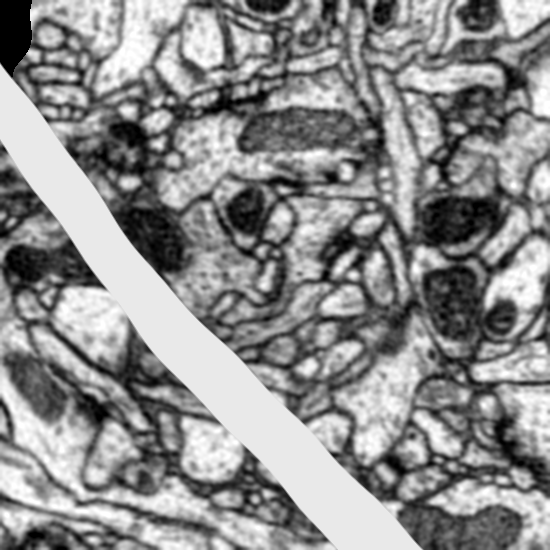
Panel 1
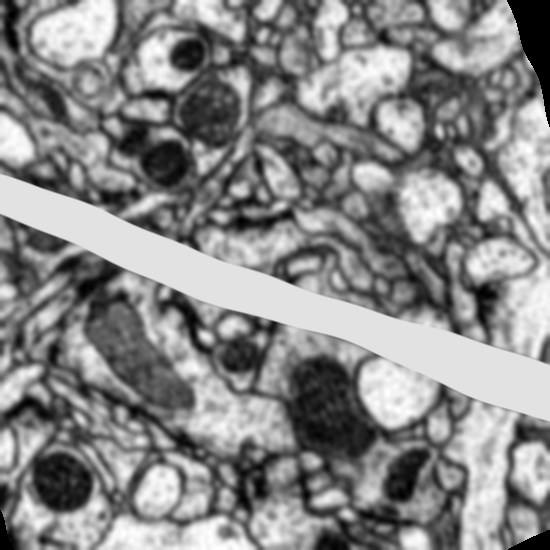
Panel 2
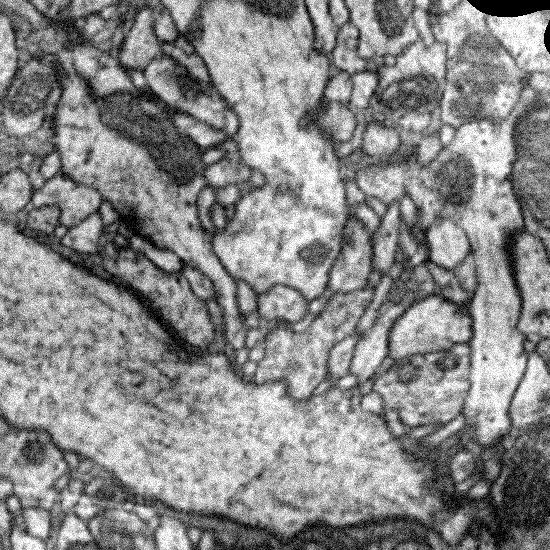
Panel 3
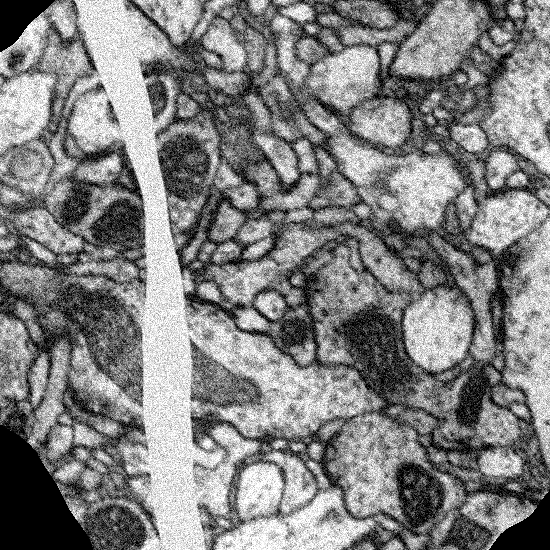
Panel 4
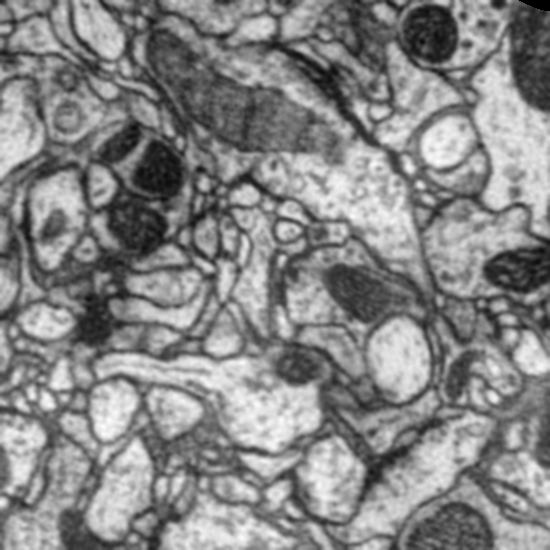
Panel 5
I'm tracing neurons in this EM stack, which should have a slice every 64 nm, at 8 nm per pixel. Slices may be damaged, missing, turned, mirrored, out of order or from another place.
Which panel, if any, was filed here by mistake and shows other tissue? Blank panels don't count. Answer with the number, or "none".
3

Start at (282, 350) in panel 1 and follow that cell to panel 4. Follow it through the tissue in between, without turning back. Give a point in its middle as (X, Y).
(341, 192)

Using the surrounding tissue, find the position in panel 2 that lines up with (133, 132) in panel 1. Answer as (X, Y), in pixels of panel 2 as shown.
(257, 494)

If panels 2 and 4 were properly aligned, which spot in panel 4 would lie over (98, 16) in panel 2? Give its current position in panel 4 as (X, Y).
(23, 100)

